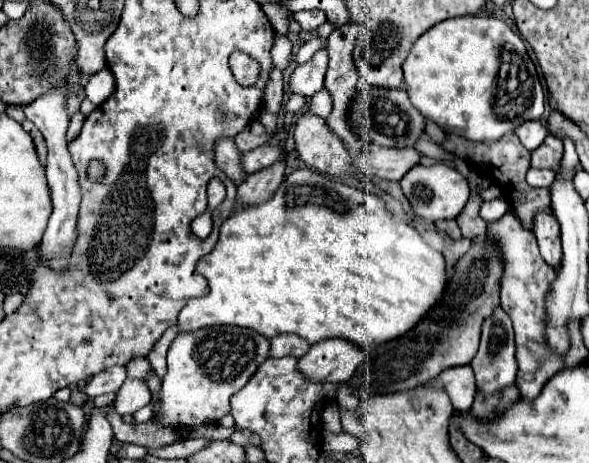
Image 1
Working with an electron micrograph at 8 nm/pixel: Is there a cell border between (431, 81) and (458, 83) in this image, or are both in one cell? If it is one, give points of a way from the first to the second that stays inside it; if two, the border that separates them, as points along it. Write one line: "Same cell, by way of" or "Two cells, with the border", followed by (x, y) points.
Same cell, by way of (444, 81)

